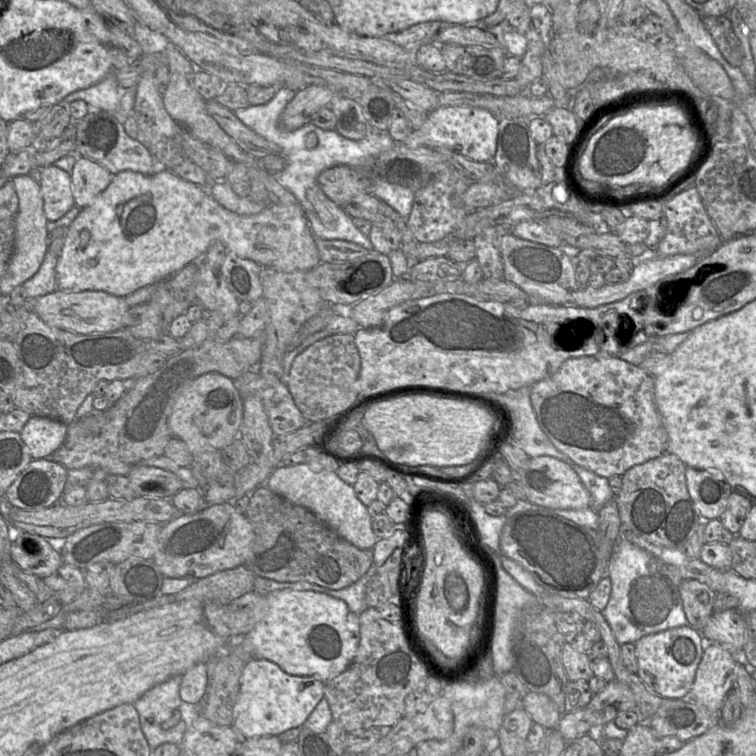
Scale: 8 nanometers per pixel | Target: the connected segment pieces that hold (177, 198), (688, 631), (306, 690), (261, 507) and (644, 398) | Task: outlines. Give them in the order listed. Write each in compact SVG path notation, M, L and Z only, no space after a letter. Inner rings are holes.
M159 169L153 174L148 175L133 171L122 171L117 175L114 175L109 186L90 206L80 210L77 217L66 229L64 246L58 257L56 265L57 290L98 290L125 298L142 287L163 282L188 264L201 259L214 241L222 242L227 250L232 251L241 258L252 260L262 267L269 267L283 272L309 271L321 262L316 246L316 237L310 228L308 219L300 205L284 205L276 203L271 204L259 214L238 215L221 206L211 196L209 190L206 188L207 187L202 187L195 183L186 181L167 169Z
M690 625L646 635L635 642L637 675L648 689L666 699L689 696L706 643L701 633Z
M253 658L242 670L240 689L233 707L232 727L247 739L280 736L289 729L302 727L324 698L324 687L324 682L314 677L291 675L274 662Z
M260 485L249 495L246 517L251 522L255 539L245 566L255 575L277 582L309 582L321 587L340 590L363 577L373 563L372 550L362 550L337 535L313 512L294 504Z
M609 355L586 356L566 360L558 371L551 377L541 380L530 387L530 399L537 420L551 443L573 462L581 467L606 478L624 473L635 465L657 458L667 452L668 432L664 421L657 409L655 401L655 379L639 365L630 364L619 357Z

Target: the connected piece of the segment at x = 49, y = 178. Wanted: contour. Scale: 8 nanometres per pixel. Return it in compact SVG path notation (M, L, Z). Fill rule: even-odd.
M46 166L40 169L38 182L48 222L57 221L75 206L70 173Z

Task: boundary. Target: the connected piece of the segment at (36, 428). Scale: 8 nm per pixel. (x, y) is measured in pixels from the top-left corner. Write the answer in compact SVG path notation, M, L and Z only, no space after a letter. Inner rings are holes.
M31 416L19 434L33 459L46 459L62 446L67 433L68 425L62 421Z

